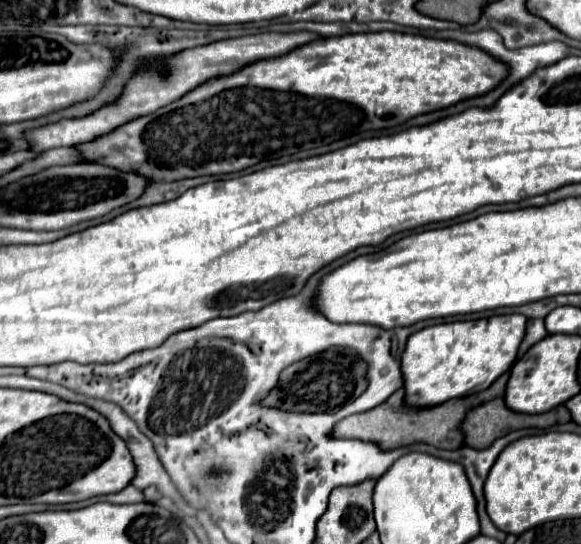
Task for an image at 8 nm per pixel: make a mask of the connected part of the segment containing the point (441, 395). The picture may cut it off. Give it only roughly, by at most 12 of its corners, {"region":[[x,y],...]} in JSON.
{"region":[[523,314],[435,324],[403,352],[405,402],[487,390],[513,366]]}

